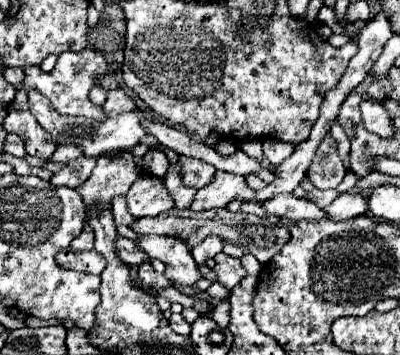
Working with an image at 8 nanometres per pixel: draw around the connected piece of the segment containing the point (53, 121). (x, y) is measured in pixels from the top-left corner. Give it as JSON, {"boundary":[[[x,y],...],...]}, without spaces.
{"boundary":[[[37,90],[29,92],[29,108],[31,108],[33,116],[39,120],[39,124],[45,126],[45,130],[49,130],[49,134],[53,136],[53,140],[57,144],[75,144],[81,148],[83,156],[87,156],[87,158],[103,156],[113,150],[127,150],[127,148],[135,146],[141,136],[147,134],[139,124],[139,110],[125,112],[125,114],[119,114],[119,116],[107,118],[107,120],[91,120],[91,118],[83,118],[83,116],[77,116],[77,118],[59,116],[51,108],[51,102],[45,96],[41,96]]]}

